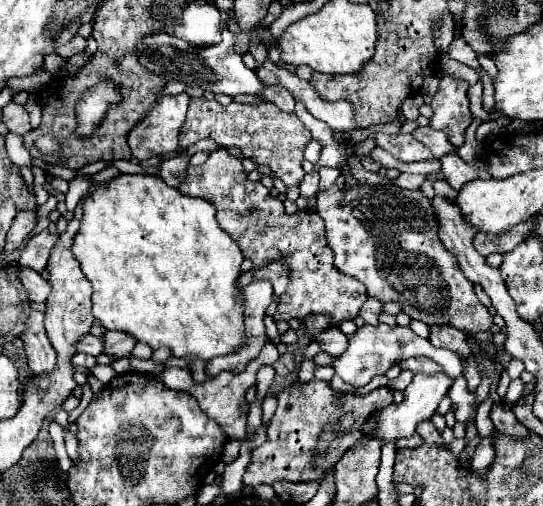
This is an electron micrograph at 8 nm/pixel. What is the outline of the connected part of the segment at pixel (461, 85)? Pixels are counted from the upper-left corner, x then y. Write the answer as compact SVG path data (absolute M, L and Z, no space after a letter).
M443 76L437 94L431 98L431 128L443 130L455 148L463 144L465 128L473 120L467 100L467 88L469 84L465 80Z

